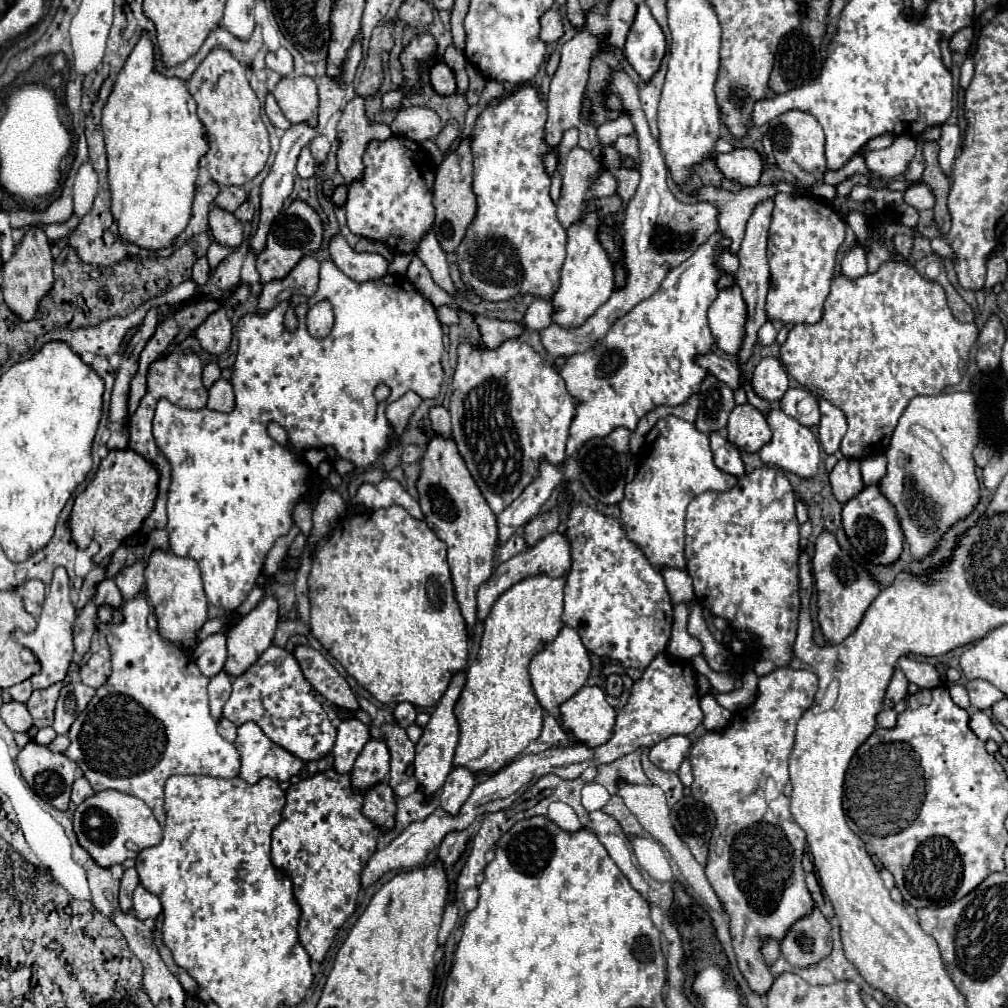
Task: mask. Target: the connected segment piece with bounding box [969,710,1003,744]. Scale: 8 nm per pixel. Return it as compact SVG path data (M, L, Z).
M981 710L973 712L969 726L971 726L971 730L973 730L981 740L995 740L997 744L1003 744L1001 732L995 728L991 716L987 716L985 712L981 712Z

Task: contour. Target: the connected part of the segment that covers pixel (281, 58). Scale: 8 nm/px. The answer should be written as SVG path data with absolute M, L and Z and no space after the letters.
M279 48L277 52L267 54L267 66L281 76L289 76L293 74L293 56L289 50Z

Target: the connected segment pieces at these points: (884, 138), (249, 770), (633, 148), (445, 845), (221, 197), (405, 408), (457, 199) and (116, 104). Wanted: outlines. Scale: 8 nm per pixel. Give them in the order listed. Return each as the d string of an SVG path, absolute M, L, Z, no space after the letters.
M881 134L879 138L871 138L871 142L867 142L867 146L871 150L879 150L891 146L891 142L895 142L895 136L893 134Z
M245 722L237 730L235 748L241 754L241 774L247 784L255 784L269 776L273 780L289 780L299 774L303 760L271 742L255 722Z
M631 134L631 136L621 136L613 146L617 148L617 152L619 152L621 156L631 156L631 158L635 158L635 162L637 162L637 166L639 166L639 150L637 150L637 138L635 138L635 134Z
M451 832L443 838L441 846L439 846L439 860L443 862L443 866L451 866L457 862L457 858L461 856L461 852L465 850L465 842L467 842L469 834L463 832Z
M225 186L215 198L217 206L221 206L223 210L229 210L229 212L235 212L245 200L247 200L245 186Z
M407 392L403 398L399 398L387 406L387 418L389 418L391 426L397 430L397 436L403 434L411 414L415 412L415 408L419 404L421 404L421 398L415 392Z
M461 140L461 144L451 150L445 160L441 162L437 176L435 176L435 186L433 186L433 204L435 204L435 224L433 232L445 252L455 252L457 246L461 244L467 226L473 222L475 212L477 212L477 202L475 194L471 190L473 186L473 154L471 154L471 144L469 140Z
M143 34L117 76L113 92L103 108L101 120L109 164L111 212L119 226L117 232L123 242L131 242L147 250L161 250L169 248L185 230L191 218L199 158L207 152L205 130L197 118L195 108L195 100L187 92L187 84L183 80L165 78L153 70L153 44L149 36Z

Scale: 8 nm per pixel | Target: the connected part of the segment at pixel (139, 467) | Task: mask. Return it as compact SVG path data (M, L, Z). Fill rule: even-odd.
M111 450L95 474L95 478L87 484L87 488L75 498L73 512L69 518L69 528L73 534L73 542L79 548L87 548L91 542L97 542L101 550L93 556L97 566L107 560L119 544L135 534L147 514L153 510L153 502L157 496L157 470L133 450Z

